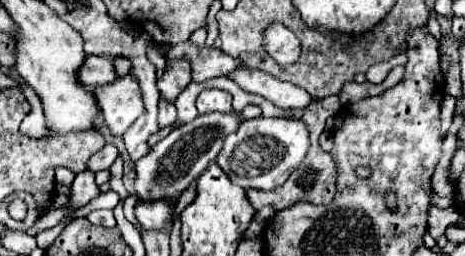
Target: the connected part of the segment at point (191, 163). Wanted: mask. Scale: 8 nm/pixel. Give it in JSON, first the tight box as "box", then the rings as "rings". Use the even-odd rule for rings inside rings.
{"box":[136,112,240,200],"rings":[[[230,112],[230,116],[198,116],[192,122],[184,124],[178,130],[172,130],[164,140],[152,146],[150,154],[146,154],[142,160],[136,162],[136,196],[144,200],[162,200],[166,196],[180,196],[190,182],[194,182],[200,172],[208,168],[208,164],[216,158],[216,154],[222,148],[222,140],[226,132],[232,132],[238,128],[240,116],[236,112]]]}

